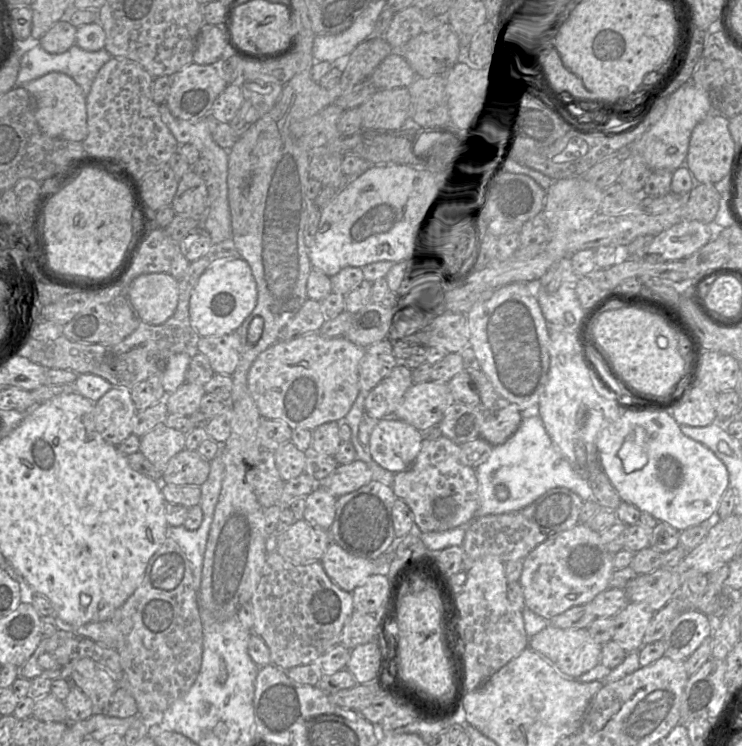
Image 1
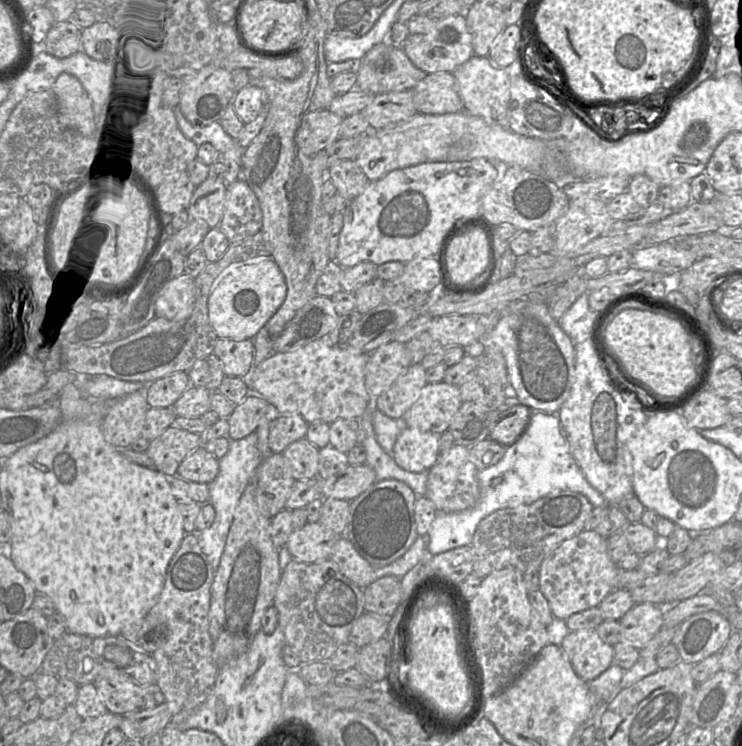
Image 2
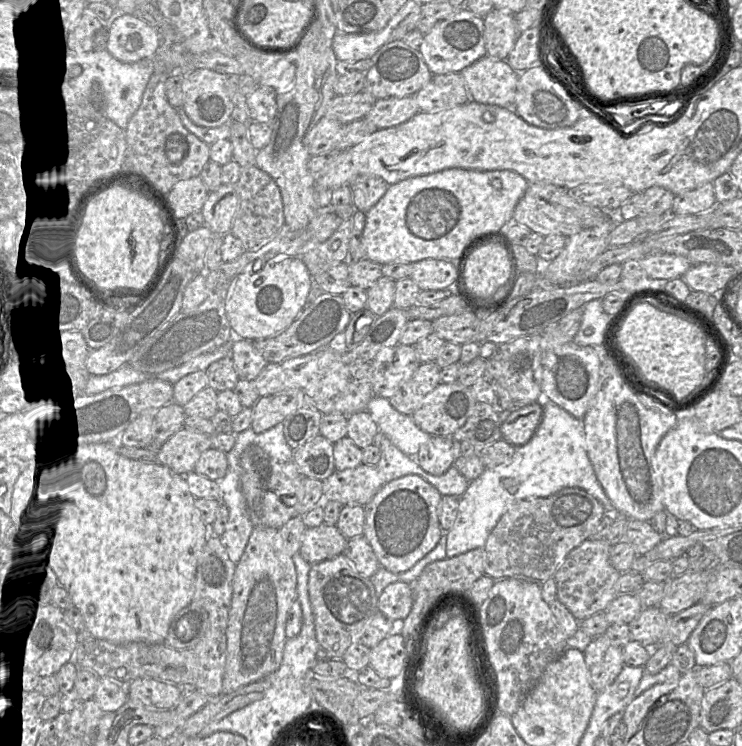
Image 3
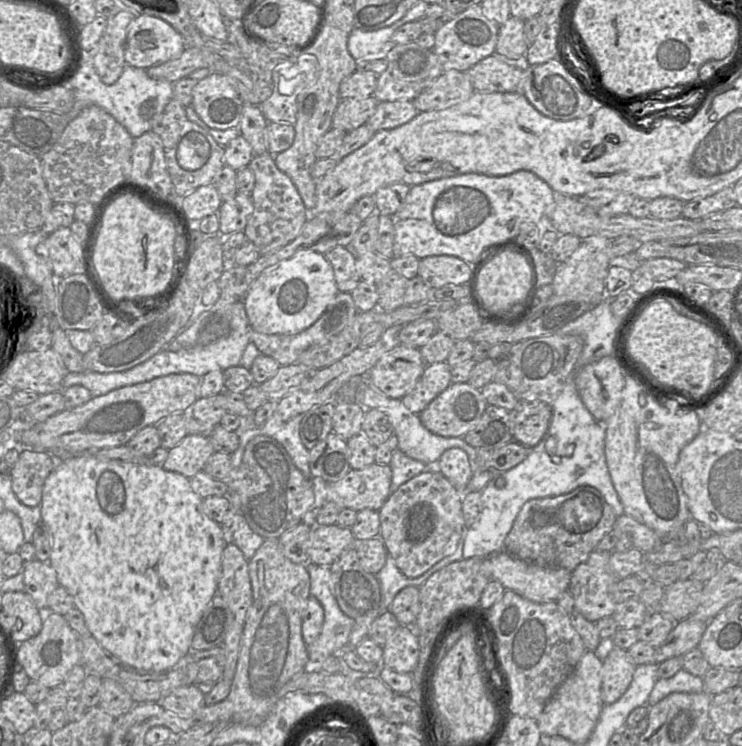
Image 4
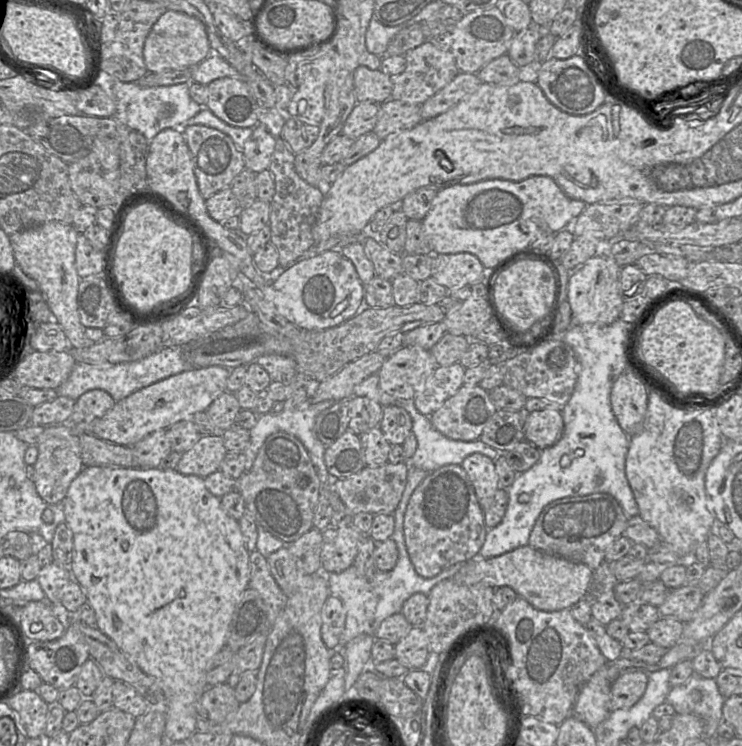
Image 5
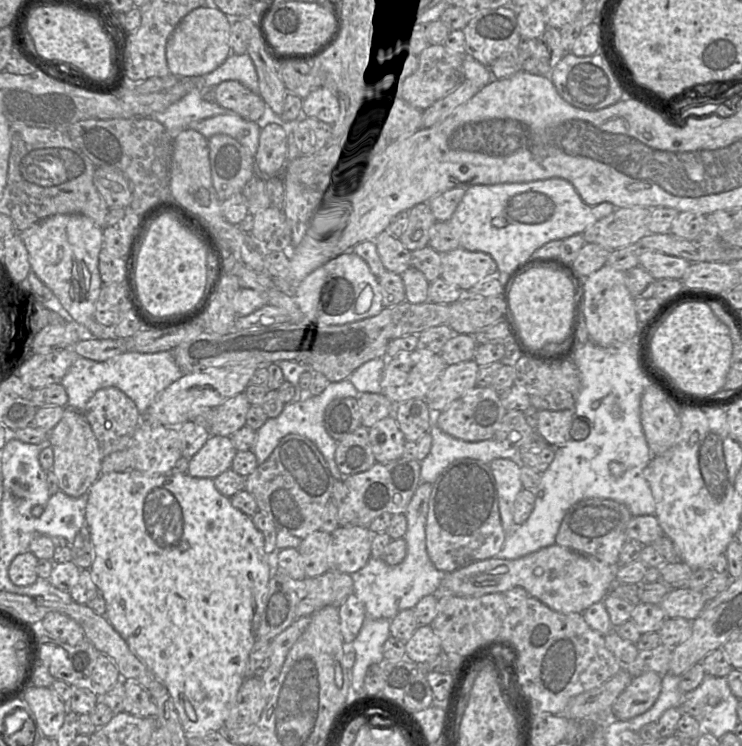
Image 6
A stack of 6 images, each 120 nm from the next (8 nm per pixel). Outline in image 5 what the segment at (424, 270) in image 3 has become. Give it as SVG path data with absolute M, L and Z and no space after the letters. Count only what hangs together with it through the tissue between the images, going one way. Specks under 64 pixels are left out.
M470 253L433 254L431 278L448 290L488 281L491 272Z

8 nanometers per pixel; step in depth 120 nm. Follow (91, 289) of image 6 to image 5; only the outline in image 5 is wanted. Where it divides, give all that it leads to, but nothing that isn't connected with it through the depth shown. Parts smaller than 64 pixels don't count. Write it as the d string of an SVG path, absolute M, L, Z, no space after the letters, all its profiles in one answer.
M46 222L9 235L16 264L40 286L51 312L70 341L72 348L91 346L90 338L99 342L105 338L101 328L89 328L81 324L77 312L77 290L82 279L75 267L75 252L81 233L73 226L61 222Z

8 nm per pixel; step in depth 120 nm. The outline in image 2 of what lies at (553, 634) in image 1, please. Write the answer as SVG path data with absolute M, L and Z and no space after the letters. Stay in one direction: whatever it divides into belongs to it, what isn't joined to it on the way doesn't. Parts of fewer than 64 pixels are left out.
M595 630L570 631L560 647L585 682L594 680L613 664L613 646L603 642Z

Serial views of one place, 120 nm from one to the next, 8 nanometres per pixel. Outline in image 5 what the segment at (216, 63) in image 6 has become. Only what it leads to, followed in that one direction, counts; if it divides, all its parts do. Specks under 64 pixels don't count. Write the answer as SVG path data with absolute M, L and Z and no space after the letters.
M168 10L153 25L148 34L144 44L143 58L147 70L158 73L186 68L192 69L211 53L212 49L204 23L197 17Z

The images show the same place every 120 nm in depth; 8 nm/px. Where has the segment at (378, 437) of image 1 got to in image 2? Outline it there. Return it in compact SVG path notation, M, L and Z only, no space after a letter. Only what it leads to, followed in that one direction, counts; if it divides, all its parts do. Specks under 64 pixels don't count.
M405 426L391 451L396 464L409 472L428 472L441 452L439 435Z

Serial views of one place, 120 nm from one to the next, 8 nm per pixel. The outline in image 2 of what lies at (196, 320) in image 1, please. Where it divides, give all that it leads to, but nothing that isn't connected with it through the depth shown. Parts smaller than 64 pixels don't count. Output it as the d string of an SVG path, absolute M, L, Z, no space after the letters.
M272 256L234 262L214 281L208 297L208 319L218 338L252 340L283 304L287 285Z

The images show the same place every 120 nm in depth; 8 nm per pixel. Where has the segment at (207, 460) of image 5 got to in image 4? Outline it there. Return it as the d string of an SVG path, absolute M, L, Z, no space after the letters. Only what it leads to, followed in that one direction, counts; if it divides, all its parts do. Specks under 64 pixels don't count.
M188 434L178 445L168 450L162 468L191 479L195 474L203 471L207 460L214 452L209 437Z

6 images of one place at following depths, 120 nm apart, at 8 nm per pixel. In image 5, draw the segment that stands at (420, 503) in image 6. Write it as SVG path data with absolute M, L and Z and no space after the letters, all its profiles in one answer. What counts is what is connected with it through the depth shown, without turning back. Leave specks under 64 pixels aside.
M410 466L407 475L407 482L405 490L402 495L402 499L392 514L395 518L395 528L391 536L397 544L399 556L395 567L390 571L377 571L375 576L371 579L361 576L354 566L351 566L347 570L338 573L325 573L328 583L328 588L331 595L338 597L346 610L346 623L345 628L340 636L338 648L343 648L350 640L364 635L358 632L352 632L353 629L357 629L357 624L360 619L372 620L382 619L385 620L389 616L400 613L405 601L415 593L428 594L431 589L445 579L452 579L453 576L464 566L467 562L457 563L435 577L424 578L420 576L410 560L404 538L403 523L405 519L405 513L407 505L414 490L420 485L429 472Z

